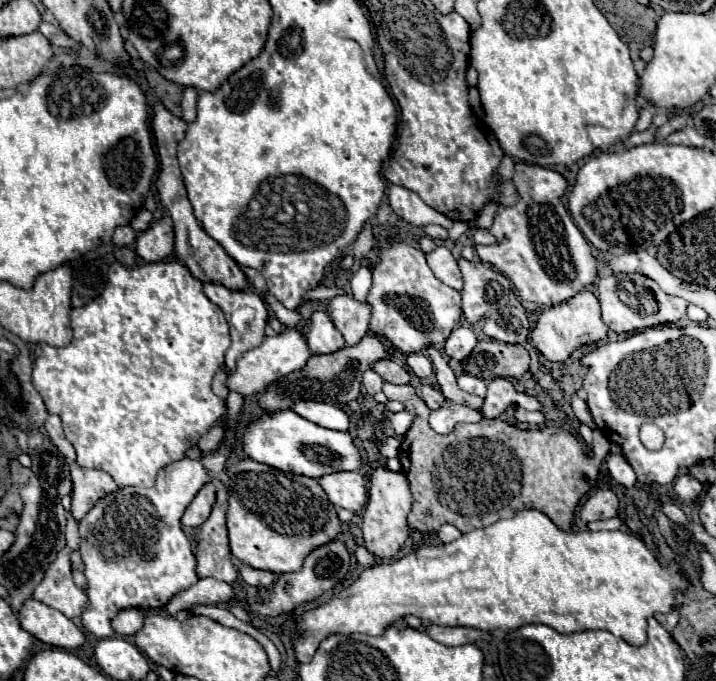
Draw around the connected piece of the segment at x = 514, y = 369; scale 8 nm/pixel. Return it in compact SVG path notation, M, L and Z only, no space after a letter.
M484 338L476 344L472 354L460 362L460 372L488 380L498 376L520 378L530 364L528 352L520 344L504 344Z

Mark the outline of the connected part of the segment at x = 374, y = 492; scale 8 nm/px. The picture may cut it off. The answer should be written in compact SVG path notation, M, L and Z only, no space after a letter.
M378 466L370 474L370 490L368 490L368 506L364 512L364 544L368 552L372 552L380 560L390 560L396 556L400 546L408 538L408 524L406 516L412 508L412 494L408 488L408 480L402 472L392 472L384 466Z

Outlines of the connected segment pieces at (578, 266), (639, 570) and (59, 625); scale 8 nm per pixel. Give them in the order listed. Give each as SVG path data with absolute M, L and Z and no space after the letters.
M516 162L512 182L518 192L518 202L514 206L498 204L492 224L492 234L500 244L476 246L476 252L482 262L494 266L512 280L520 298L542 306L556 306L594 282L596 258L592 256L584 234L568 214L564 204L568 182L560 172Z
M522 510L518 512L514 518L510 520L498 520L496 524L490 524L486 528L478 528L472 530L468 534L462 534L458 540L450 542L450 544L438 544L438 546L422 546L420 550L416 550L416 554L408 554L396 562L388 562L388 564L374 564L372 568L366 568L358 580L354 584L350 584L348 588L344 588L340 594L336 594L334 598L330 598L326 604L306 612L300 620L298 620L298 630L304 630L306 634L294 640L294 652L296 658L300 662L310 662L318 644L322 642L322 638L326 638L332 632L342 632L342 634L352 634L352 632L364 632L370 636L380 636L384 632L384 628L392 622L396 622L398 618L406 616L406 614L416 614L418 618L422 618L422 622L434 622L434 624L444 624L444 626L472 626L484 632L492 632L492 630L516 630L524 624L546 624L550 628L554 628L560 634L572 634L572 632L582 632L582 630L608 630L614 636L620 636L622 640L626 640L628 644L640 646L644 644L644 630L646 630L646 620L650 616L654 616L656 612L668 612L672 606L676 606L676 594L682 592L688 586L688 582L680 576L678 566L670 564L668 568L664 568L654 556L652 552L644 546L644 542L638 536L632 536L631 533L621 532L620 530L600 530L600 532L586 532L586 534L566 534L562 532L544 512L540 510Z
M34 598L24 602L18 618L26 632L34 634L46 644L72 650L80 648L86 642L82 628L78 628L70 618L60 614L60 610L52 610L50 606L36 602Z

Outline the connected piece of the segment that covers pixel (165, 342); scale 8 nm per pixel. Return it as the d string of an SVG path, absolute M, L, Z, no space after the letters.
M164 260L154 264L142 264L136 268L126 268L114 262L108 270L108 284L104 292L92 302L88 302L86 306L72 308L72 330L74 330L74 338L72 338L72 344L66 348L52 348L48 344L36 346L32 384L40 392L48 414L58 414L62 418L66 440L74 446L76 462L80 466L100 468L108 472L118 486L152 486L162 466L182 460L190 448L196 448L200 436L206 434L222 414L226 414L224 400L212 392L212 378L218 372L220 364L224 362L224 354L230 346L228 324L222 310L216 304L212 304L202 292L202 282L196 280L180 260Z

